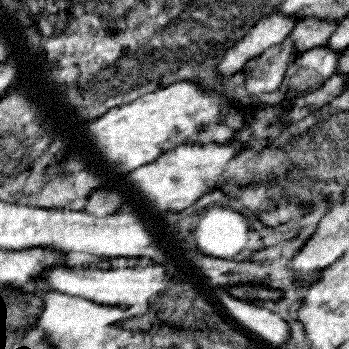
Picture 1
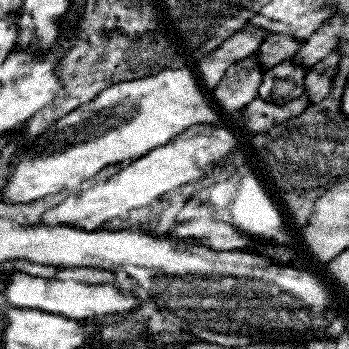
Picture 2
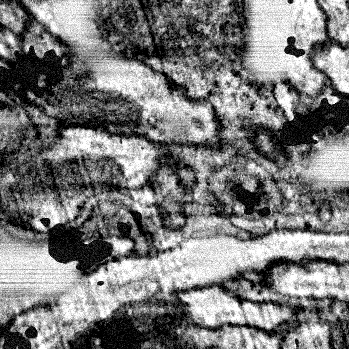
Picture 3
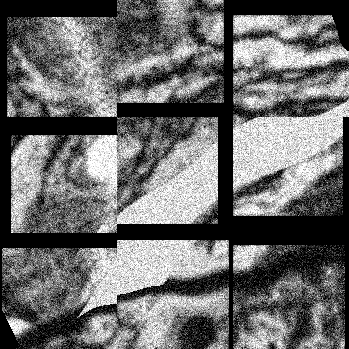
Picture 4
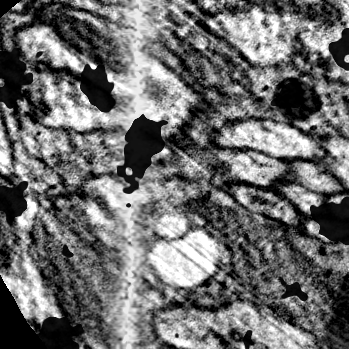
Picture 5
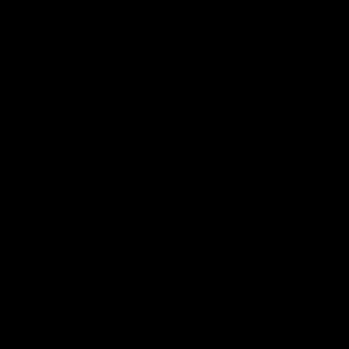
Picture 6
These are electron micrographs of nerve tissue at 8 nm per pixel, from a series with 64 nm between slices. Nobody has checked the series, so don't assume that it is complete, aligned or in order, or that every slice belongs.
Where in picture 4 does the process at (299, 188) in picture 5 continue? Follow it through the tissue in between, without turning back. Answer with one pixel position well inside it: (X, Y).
(89, 327)

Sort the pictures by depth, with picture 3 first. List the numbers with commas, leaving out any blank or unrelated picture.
3, 1, 2, 4, 5

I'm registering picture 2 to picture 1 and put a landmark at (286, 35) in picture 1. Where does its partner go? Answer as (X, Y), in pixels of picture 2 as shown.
(270, 42)

